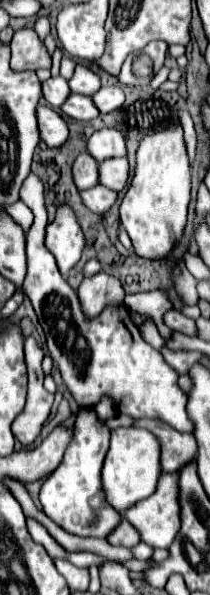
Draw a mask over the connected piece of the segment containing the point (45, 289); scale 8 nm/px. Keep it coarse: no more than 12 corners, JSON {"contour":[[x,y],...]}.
{"contour":[[44,183],[22,289],[78,405],[114,397],[134,419],[190,433],[178,373],[126,307],[86,323],[44,245]]}

